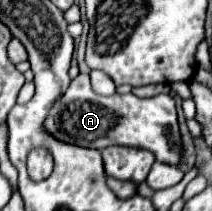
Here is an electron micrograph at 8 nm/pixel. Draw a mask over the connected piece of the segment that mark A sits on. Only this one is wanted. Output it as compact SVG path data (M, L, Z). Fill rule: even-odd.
M78 74L64 96L56 100L44 120L44 130L60 142L104 150L106 146L134 146L150 150L158 162L178 164L182 154L180 130L176 120L174 98L170 94L158 94L154 98L138 98L134 94L100 96L90 86L88 74Z

